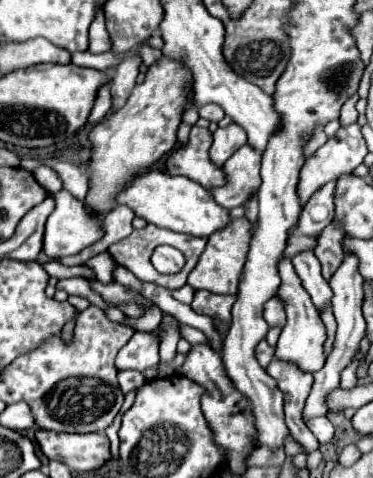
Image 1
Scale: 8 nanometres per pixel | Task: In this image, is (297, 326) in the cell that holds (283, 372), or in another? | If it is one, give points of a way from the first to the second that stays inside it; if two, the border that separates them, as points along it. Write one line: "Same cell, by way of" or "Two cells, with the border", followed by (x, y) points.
Two cells, with the border (275, 356), (278, 359), (283, 359), (287, 362), (295, 363), (297, 368), (301, 369), (302, 371), (309, 371), (313, 374)

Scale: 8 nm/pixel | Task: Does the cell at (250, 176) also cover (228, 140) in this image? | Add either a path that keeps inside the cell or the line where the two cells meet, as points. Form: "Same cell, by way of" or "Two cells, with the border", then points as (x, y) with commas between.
Two cells, with the border (222, 168), (224, 163), (236, 151), (240, 150), (240, 147), (247, 144)

